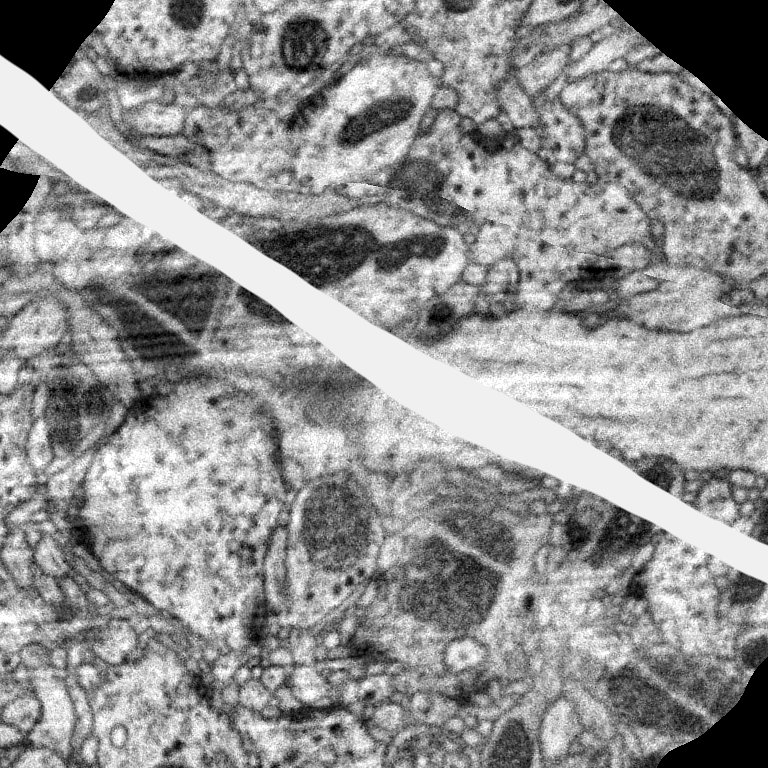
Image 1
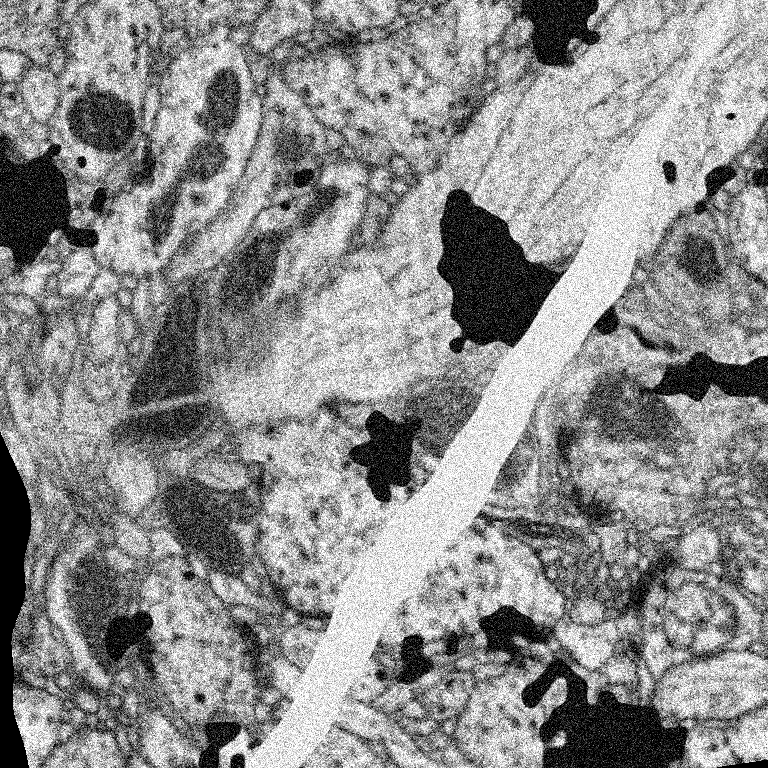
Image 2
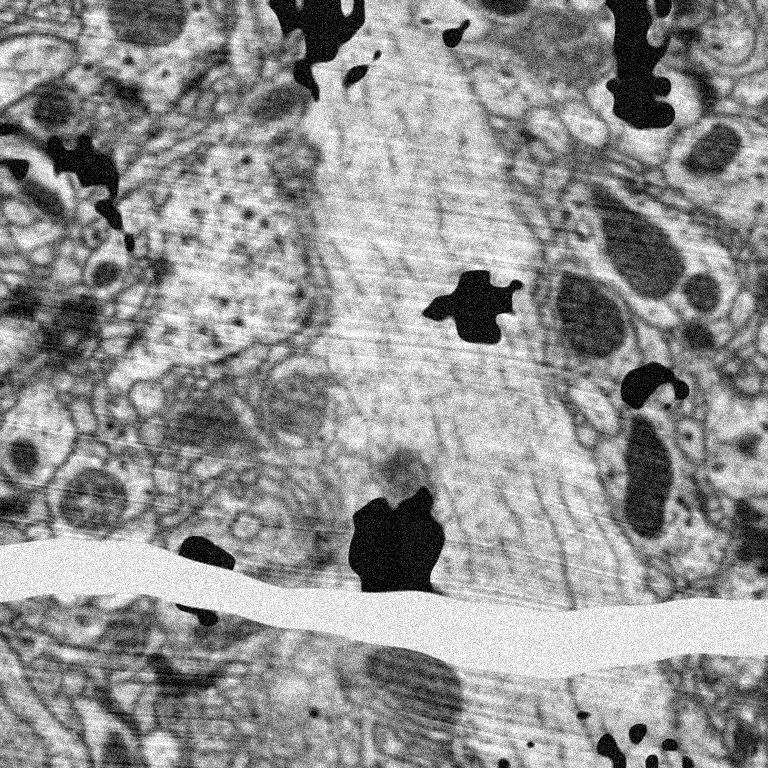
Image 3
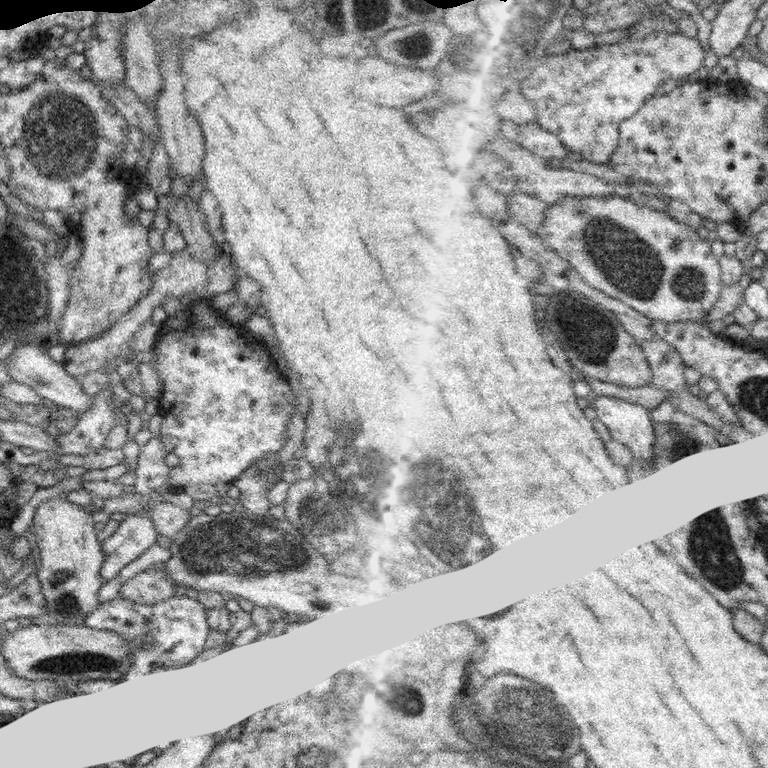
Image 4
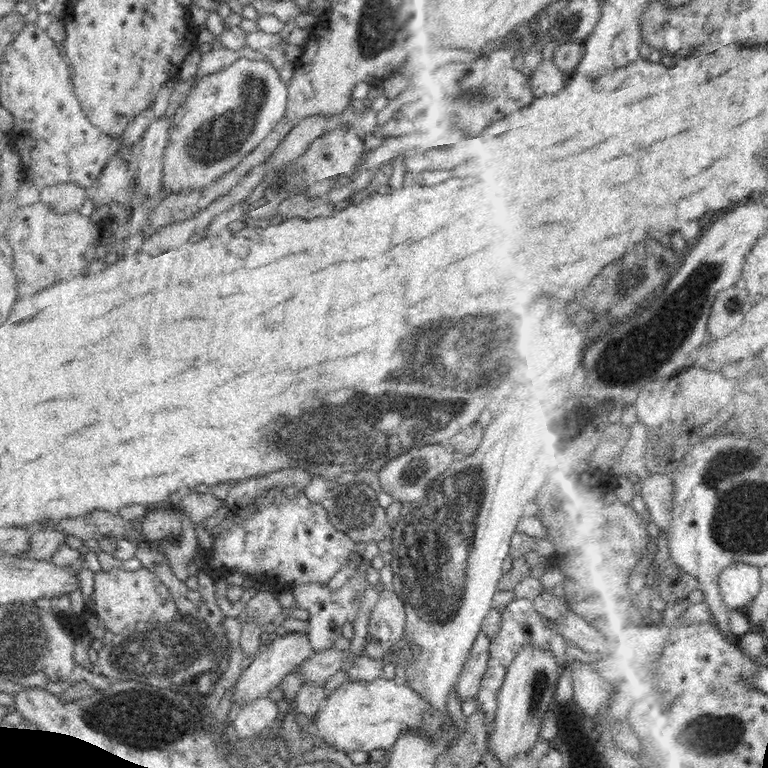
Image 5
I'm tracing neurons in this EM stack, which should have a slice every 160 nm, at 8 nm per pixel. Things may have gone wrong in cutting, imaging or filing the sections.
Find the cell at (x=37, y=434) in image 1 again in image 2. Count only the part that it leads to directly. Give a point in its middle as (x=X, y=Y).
(x=230, y=589)

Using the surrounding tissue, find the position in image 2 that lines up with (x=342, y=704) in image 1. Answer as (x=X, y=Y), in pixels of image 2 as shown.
(x=652, y=559)

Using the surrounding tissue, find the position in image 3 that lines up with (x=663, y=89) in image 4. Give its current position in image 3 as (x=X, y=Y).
(x=727, y=119)

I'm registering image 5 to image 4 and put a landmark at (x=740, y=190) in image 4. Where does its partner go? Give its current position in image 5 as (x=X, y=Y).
(x=171, y=13)

